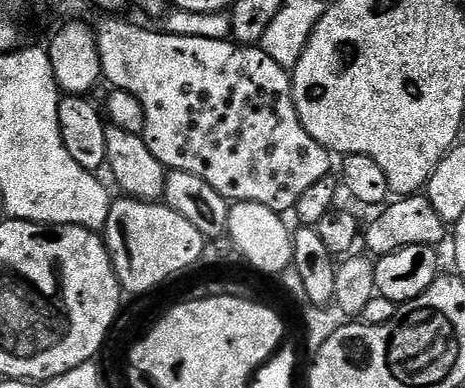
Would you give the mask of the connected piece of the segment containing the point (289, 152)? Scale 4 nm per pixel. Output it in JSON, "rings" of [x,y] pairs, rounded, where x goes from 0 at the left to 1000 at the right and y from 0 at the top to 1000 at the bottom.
{"rings":[[[260,41],[219,44],[217,59],[206,59],[204,85],[213,113],[213,144],[217,147],[217,188],[228,214],[247,232],[282,237],[299,268],[308,268],[312,291],[312,343],[308,348],[316,381],[325,381],[325,402],[355,425],[357,441],[383,438],[385,443],[411,443],[411,454],[428,454],[428,464],[445,464],[462,495],[471,495],[495,523],[546,521],[566,526],[574,536],[598,546],[628,544],[639,528],[643,505],[669,485],[669,474],[686,474],[686,464],[710,456],[708,407],[710,389],[688,376],[682,363],[652,330],[643,309],[643,289],[634,278],[630,255],[630,206],[624,183],[611,180],[574,134],[563,129],[559,116],[520,119],[499,103],[473,98],[471,103],[445,103],[428,93],[376,93],[359,88],[344,75],[310,77],[286,57],[267,57],[271,49]]]}

